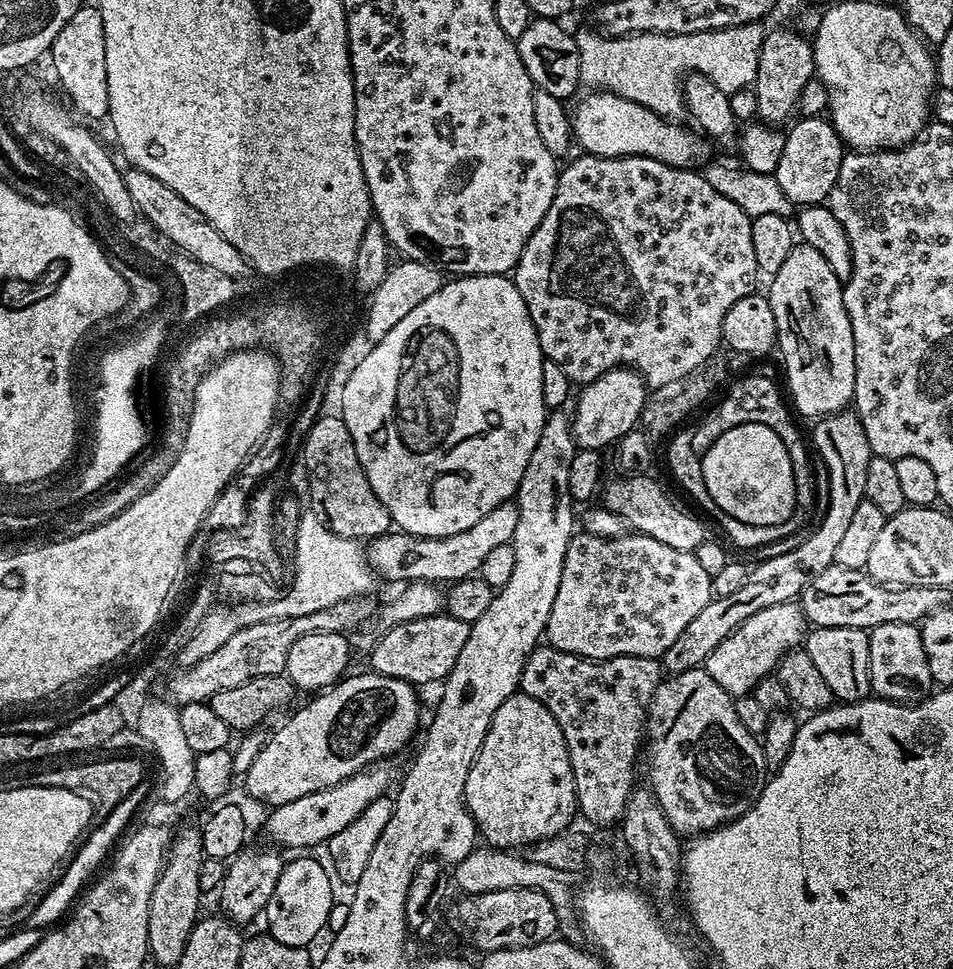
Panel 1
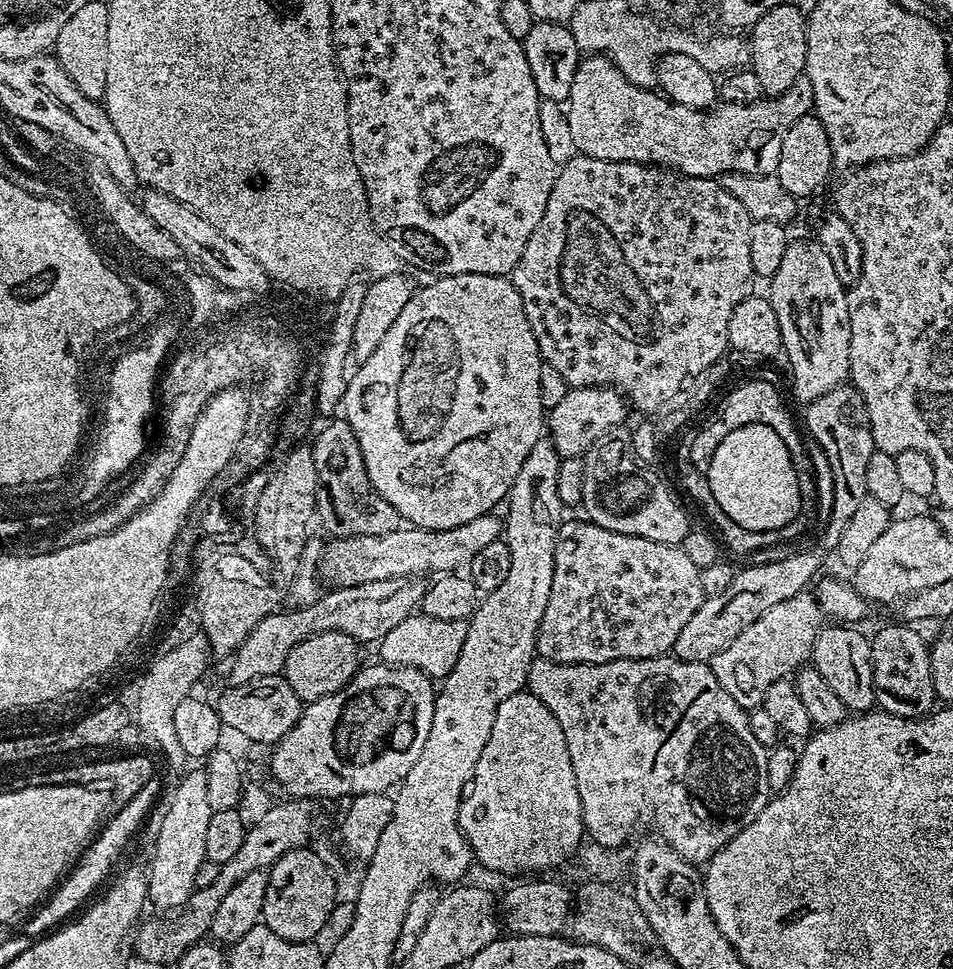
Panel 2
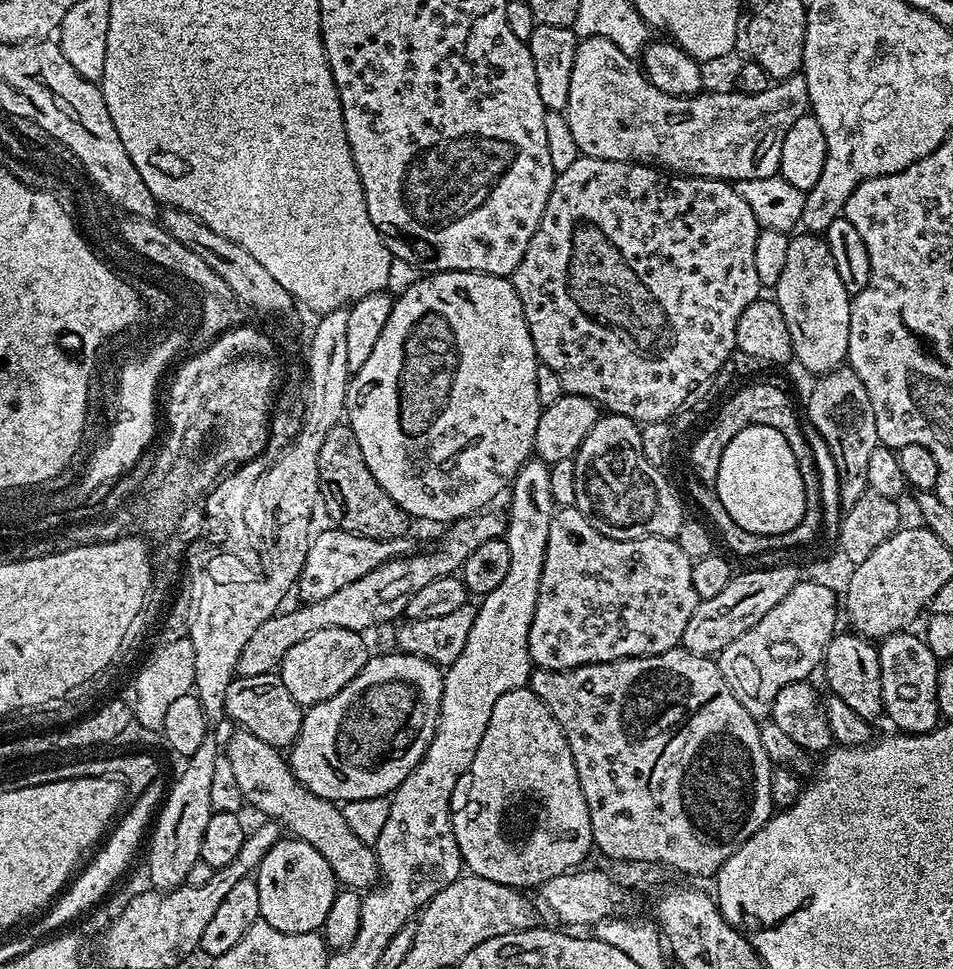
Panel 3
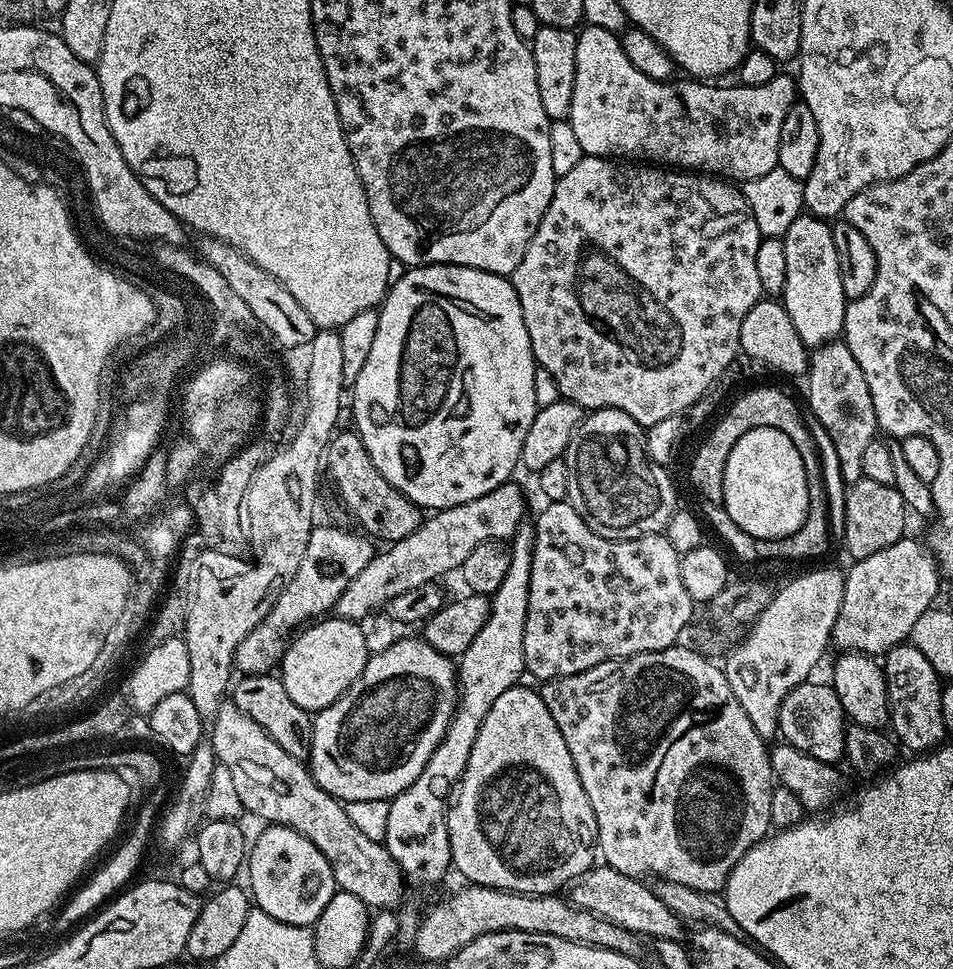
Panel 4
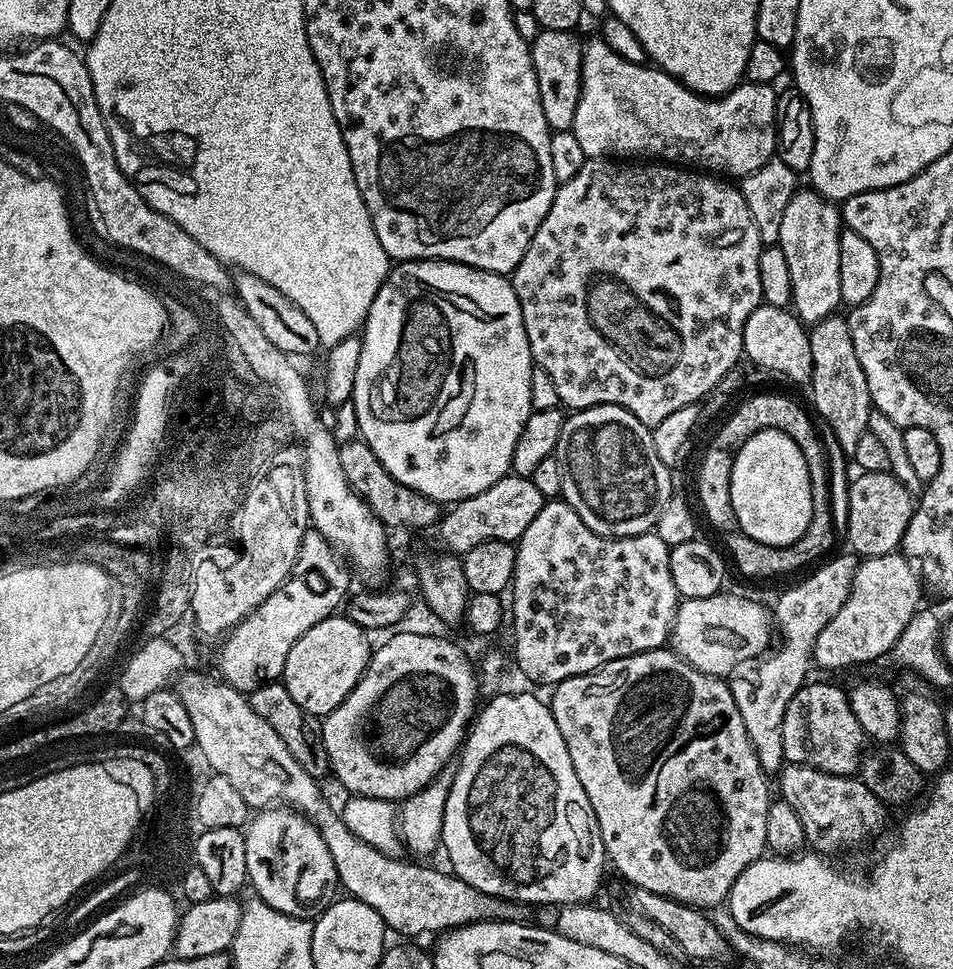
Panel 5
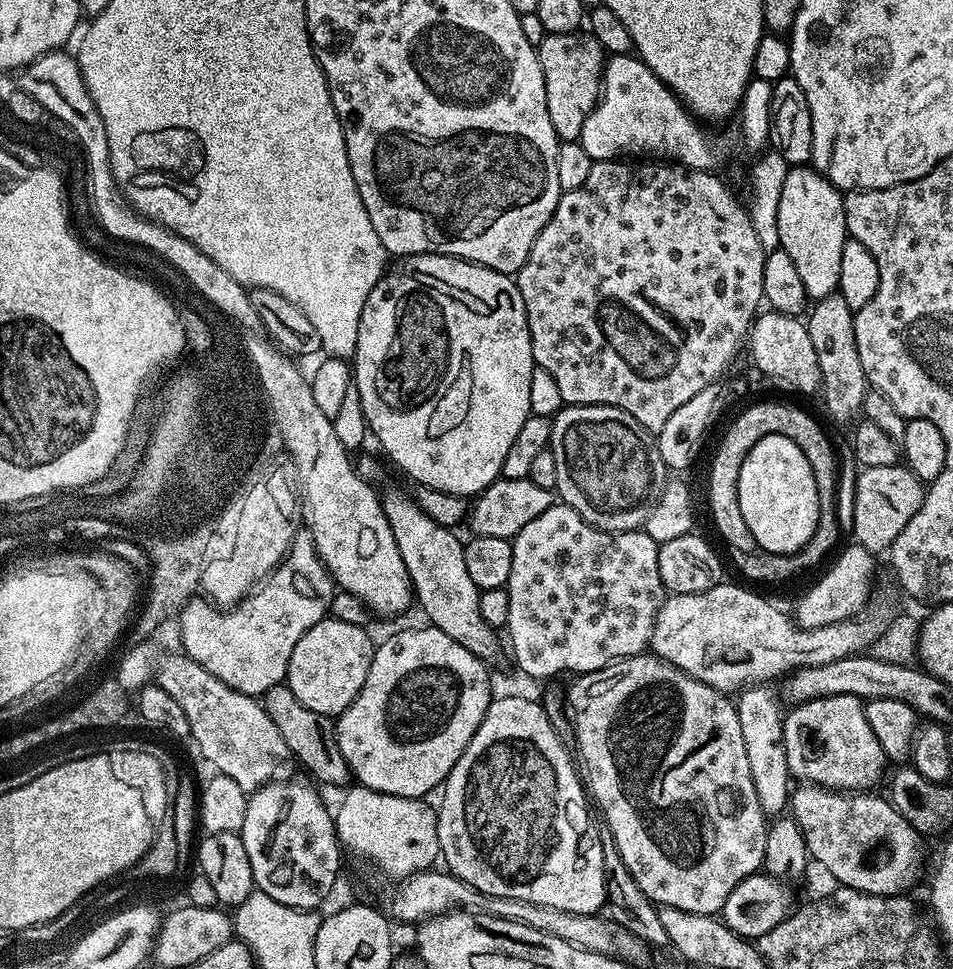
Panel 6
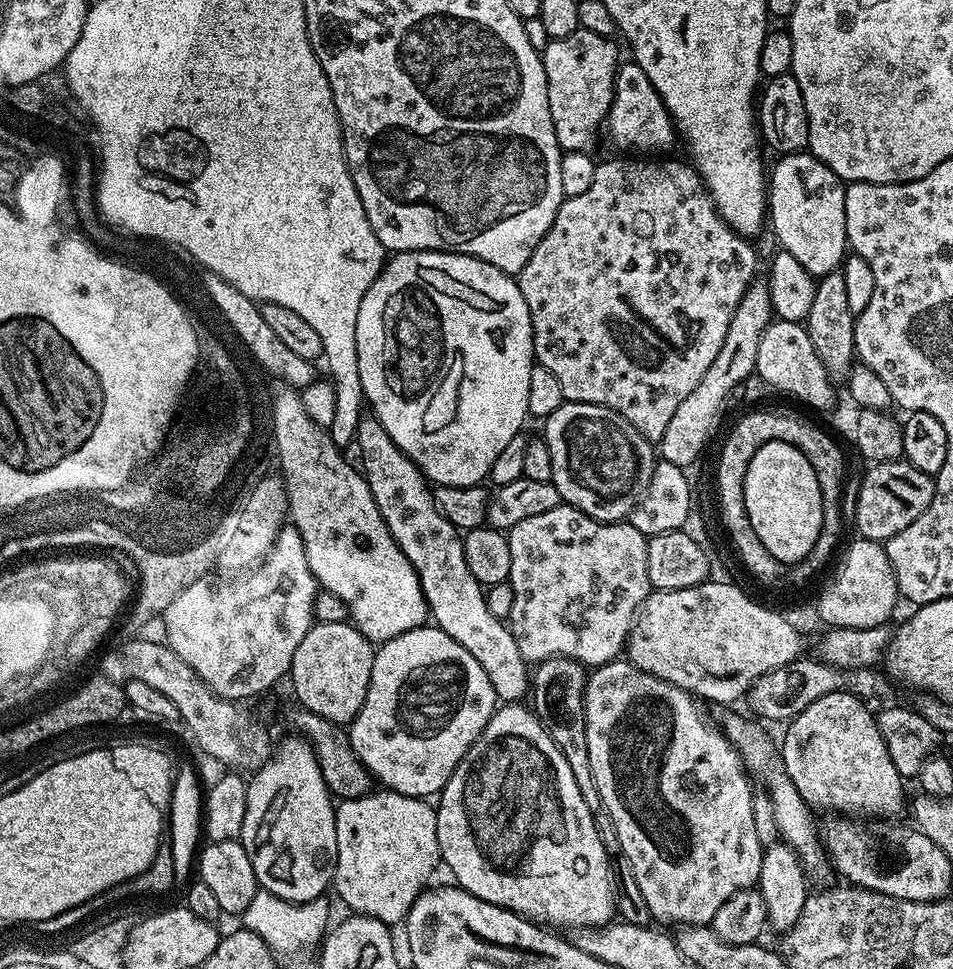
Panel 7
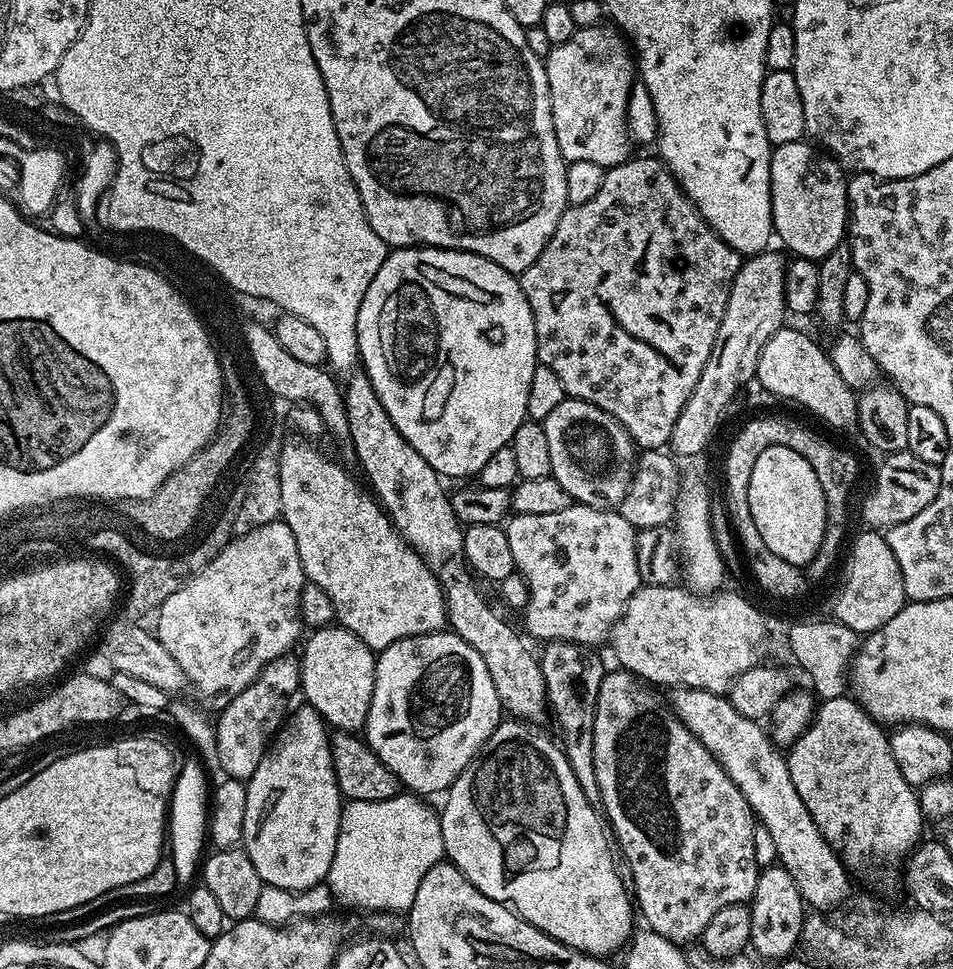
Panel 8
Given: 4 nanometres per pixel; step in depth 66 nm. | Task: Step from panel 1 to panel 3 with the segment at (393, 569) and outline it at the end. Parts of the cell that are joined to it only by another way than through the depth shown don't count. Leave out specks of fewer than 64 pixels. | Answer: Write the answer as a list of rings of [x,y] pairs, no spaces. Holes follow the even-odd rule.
[[[328,526],[325,532],[317,531],[309,543],[306,562],[300,571],[298,592],[300,588],[301,597],[299,599],[309,602],[330,598],[334,590],[342,590],[342,586],[350,586],[350,582],[358,582],[358,578],[370,574],[370,570],[382,566],[387,560],[409,555],[413,551],[412,539],[411,535],[399,536],[393,540],[362,538],[358,534],[350,534],[335,526]]]

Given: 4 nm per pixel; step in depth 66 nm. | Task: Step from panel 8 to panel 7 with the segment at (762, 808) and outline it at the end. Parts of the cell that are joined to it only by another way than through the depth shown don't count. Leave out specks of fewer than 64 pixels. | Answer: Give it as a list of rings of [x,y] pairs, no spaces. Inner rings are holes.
[[[728,710],[722,723],[722,731],[728,737],[728,741],[736,748],[740,760],[744,763],[745,769],[749,773],[760,775],[763,787],[766,789],[770,802],[774,802],[774,822],[778,822],[780,840],[796,849],[800,855],[800,862],[804,865],[805,873],[820,872],[825,867],[829,867],[830,861],[824,851],[821,833],[812,825],[813,809],[798,794],[794,782],[790,782],[790,774],[786,774],[784,769],[784,758],[781,749],[764,733],[765,725],[755,719],[747,720],[744,716]],[[756,723],[756,724],[755,724]]]

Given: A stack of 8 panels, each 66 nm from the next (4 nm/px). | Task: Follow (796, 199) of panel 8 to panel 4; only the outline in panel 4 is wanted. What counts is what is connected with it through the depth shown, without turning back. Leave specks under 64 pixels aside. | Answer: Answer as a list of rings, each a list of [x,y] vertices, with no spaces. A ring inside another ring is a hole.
[[[802,214],[790,222],[790,230],[786,230],[782,239],[786,250],[786,286],[782,293],[782,303],[804,347],[815,350],[821,344],[837,339],[844,330],[846,301],[832,224],[821,220],[819,216]]]

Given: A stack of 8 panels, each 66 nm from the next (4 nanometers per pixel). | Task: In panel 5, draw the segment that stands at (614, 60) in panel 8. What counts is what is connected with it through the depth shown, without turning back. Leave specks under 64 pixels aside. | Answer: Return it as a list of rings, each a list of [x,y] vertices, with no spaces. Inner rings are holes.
[[[542,30],[534,38],[532,65],[538,78],[538,90],[542,98],[542,114],[546,114],[546,122],[552,132],[567,132],[574,122],[580,96],[580,79],[584,65],[584,44],[576,32],[562,30]]]

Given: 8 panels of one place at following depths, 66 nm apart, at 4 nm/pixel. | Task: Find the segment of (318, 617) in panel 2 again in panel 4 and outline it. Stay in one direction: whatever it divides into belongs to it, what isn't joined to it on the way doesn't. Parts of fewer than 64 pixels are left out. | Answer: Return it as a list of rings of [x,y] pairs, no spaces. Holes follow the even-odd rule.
[[[509,482],[490,490],[490,494],[482,494],[482,498],[474,498],[474,502],[462,502],[462,506],[439,509],[435,514],[429,515],[432,517],[429,520],[427,517],[420,528],[414,530],[414,534],[389,543],[385,552],[377,551],[373,555],[366,570],[362,570],[362,574],[358,574],[358,578],[354,578],[354,582],[350,582],[346,590],[342,590],[334,609],[335,615],[342,620],[363,621],[362,618],[367,612],[372,612],[375,608],[383,609],[394,598],[398,598],[398,594],[406,594],[406,590],[414,590],[414,586],[439,581],[439,576],[444,576],[447,572],[455,573],[466,562],[466,557],[474,551],[474,546],[482,546],[482,542],[491,540],[511,541],[525,523],[524,511],[527,508],[523,490],[516,482]]]

